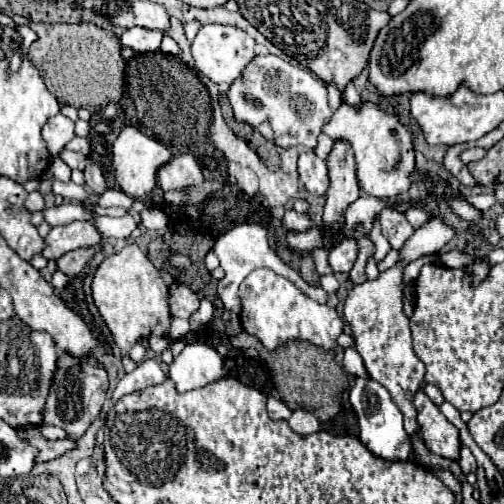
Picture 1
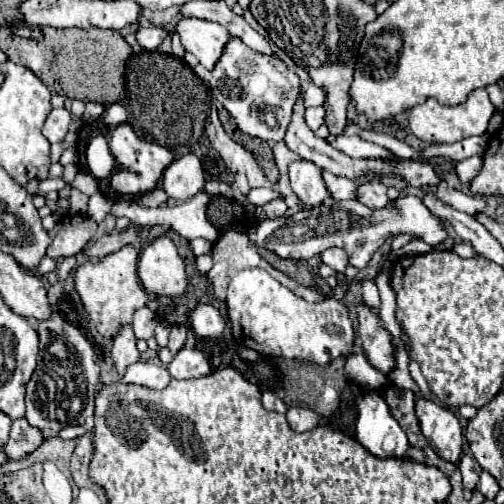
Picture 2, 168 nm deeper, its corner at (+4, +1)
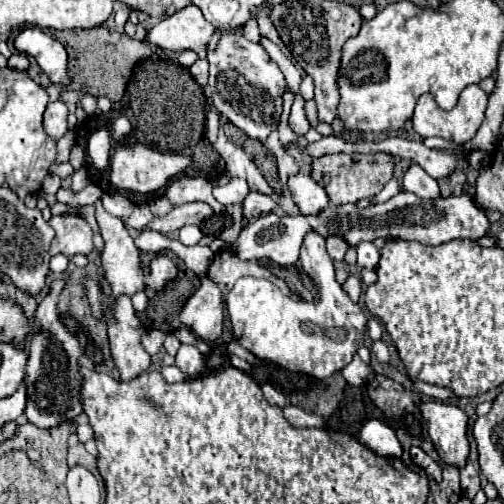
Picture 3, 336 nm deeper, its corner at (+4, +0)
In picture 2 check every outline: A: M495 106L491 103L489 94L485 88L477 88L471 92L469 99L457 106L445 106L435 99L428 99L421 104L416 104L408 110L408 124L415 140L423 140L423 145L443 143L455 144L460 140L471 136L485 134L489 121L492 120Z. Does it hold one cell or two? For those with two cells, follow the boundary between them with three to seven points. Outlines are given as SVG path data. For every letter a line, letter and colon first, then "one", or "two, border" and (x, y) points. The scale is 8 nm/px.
A: one

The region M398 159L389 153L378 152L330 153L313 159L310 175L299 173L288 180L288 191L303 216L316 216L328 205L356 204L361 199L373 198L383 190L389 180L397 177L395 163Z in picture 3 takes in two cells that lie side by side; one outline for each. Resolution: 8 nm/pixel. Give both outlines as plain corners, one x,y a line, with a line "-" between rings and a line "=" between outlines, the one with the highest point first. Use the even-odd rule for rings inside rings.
378,152
330,153
313,159
311,163
311,180
315,180
324,187
332,205
356,204
361,199
373,198
383,190
389,180
397,177
395,163
398,159
389,153
=
305,173
290,177
288,191
303,216
316,216
330,205
330,199
324,187
315,180
311,180
311,176

